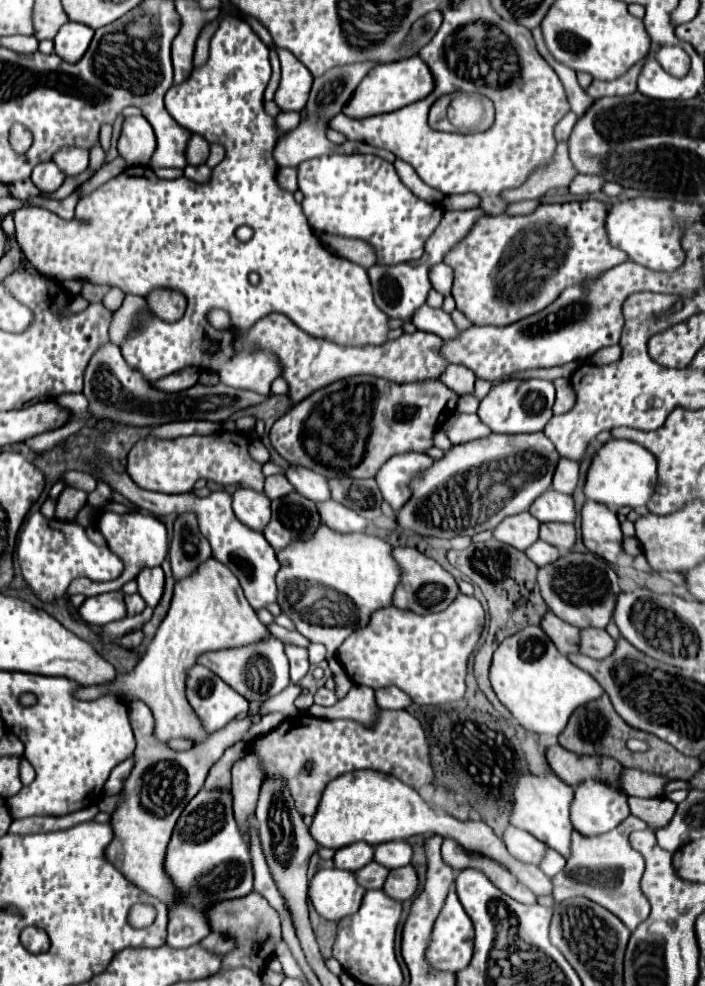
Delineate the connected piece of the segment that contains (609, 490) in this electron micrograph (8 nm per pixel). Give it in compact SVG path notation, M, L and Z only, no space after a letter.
M610 438L604 446L596 450L592 458L592 464L586 472L584 494L588 500L606 504L612 510L618 510L622 506L638 508L646 506L648 498L652 496L654 484L656 484L656 458L648 450L644 450L644 446L632 440Z

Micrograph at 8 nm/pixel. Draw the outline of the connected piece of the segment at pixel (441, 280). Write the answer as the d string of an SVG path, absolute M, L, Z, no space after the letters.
M444 262L432 266L432 270L430 270L430 284L432 284L432 288L438 290L442 296L448 296L448 294L450 294L452 280L454 280L454 274L452 274L452 268L450 268L450 266L446 266Z

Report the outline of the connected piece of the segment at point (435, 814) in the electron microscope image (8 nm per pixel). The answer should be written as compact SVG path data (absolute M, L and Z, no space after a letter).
M376 770L348 772L328 782L310 826L310 834L318 842L318 846L332 850L344 848L354 842L366 842L374 846L428 832L452 838L460 842L464 849L480 852L486 858L498 858L498 862L504 864L504 868L508 868L518 878L518 882L528 886L536 896L552 894L550 878L538 866L512 858L504 842L483 821L458 820L450 814L444 812L440 814L438 810L430 808L414 788L406 786L404 782L400 782L390 774L382 774Z

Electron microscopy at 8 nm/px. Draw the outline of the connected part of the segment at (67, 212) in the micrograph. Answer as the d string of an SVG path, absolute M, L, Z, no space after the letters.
M76 188L70 196L64 200L52 200L41 198L41 196L35 196L28 198L26 202L35 205L44 207L63 219L72 220L75 215L75 207L79 201L80 188Z

